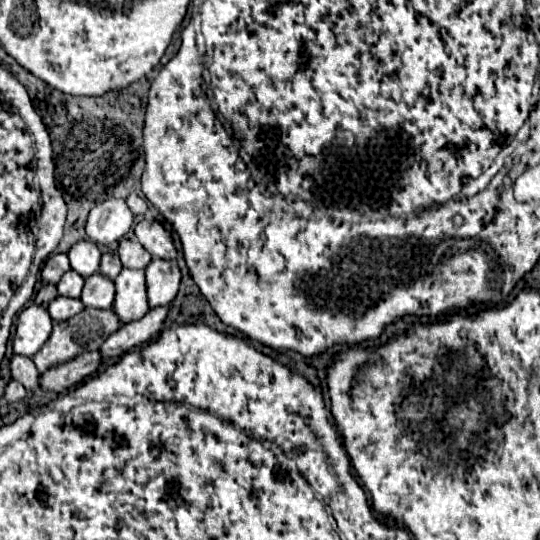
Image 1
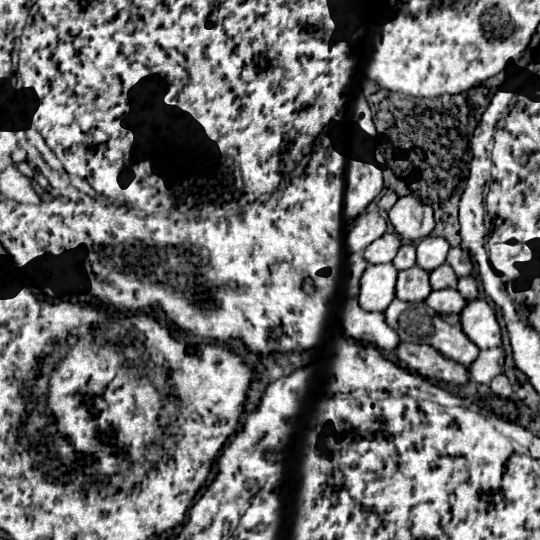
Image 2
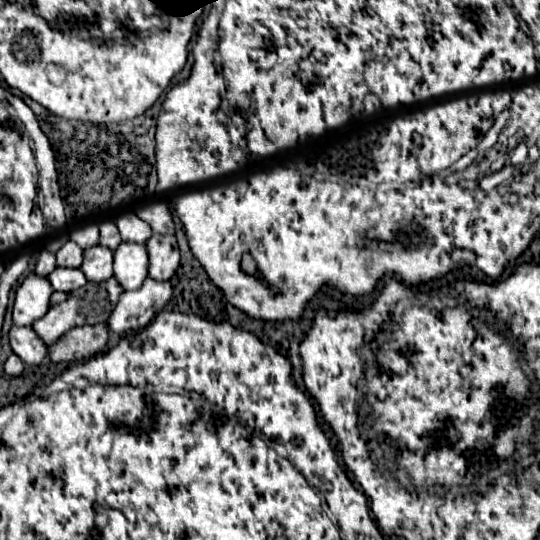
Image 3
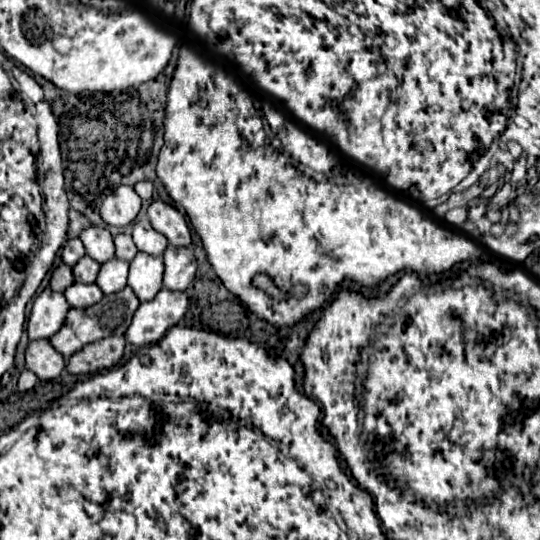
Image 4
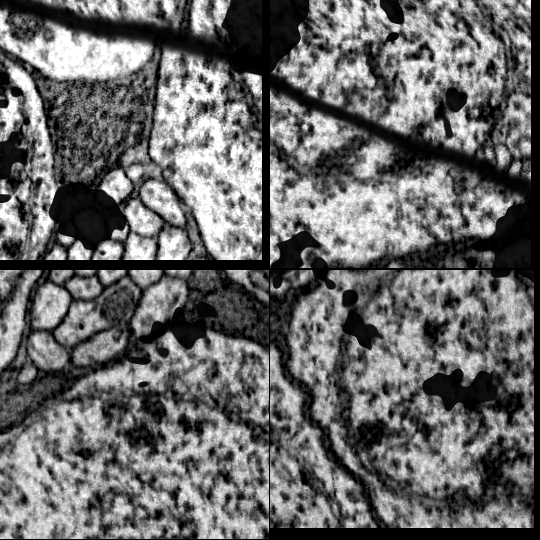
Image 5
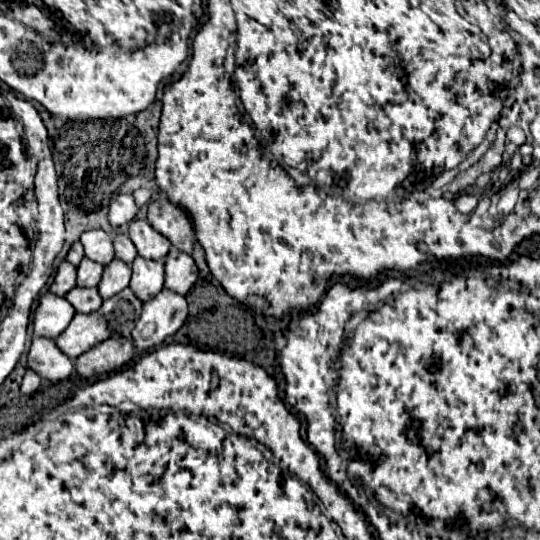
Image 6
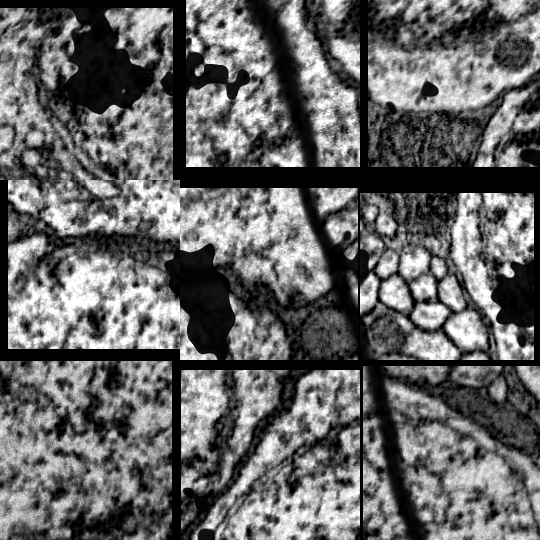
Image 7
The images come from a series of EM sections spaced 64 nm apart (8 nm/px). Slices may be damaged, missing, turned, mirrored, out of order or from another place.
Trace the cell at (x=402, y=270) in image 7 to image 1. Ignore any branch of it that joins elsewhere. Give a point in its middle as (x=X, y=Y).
(x=85, y=257)

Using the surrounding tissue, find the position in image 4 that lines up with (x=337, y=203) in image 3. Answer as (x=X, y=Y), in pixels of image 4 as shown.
(x=358, y=212)

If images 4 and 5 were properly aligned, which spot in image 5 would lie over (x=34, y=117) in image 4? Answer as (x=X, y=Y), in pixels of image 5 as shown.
(x=23, y=102)

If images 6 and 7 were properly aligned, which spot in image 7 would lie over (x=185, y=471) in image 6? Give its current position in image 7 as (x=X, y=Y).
(x=377, y=470)

